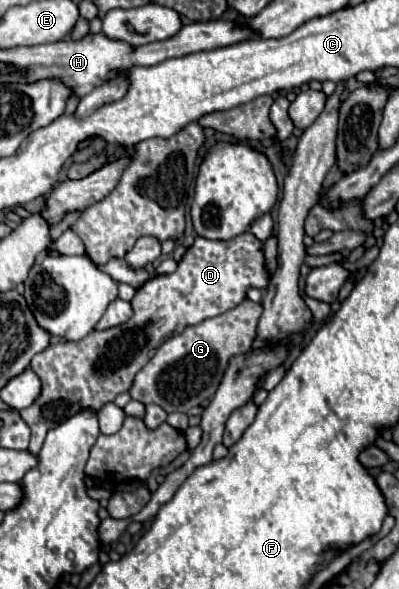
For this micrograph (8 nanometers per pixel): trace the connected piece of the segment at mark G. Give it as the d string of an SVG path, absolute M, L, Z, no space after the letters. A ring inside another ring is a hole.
M251 288L247 292L247 298L233 310L211 320L203 320L203 324L185 328L183 334L169 338L137 372L129 390L131 398L143 404L157 404L165 412L189 412L205 398L211 398L225 372L227 360L231 356L249 352L253 346L253 340L257 336L257 322L263 312L261 304L255 302L261 302L261 296L263 292L259 288Z

